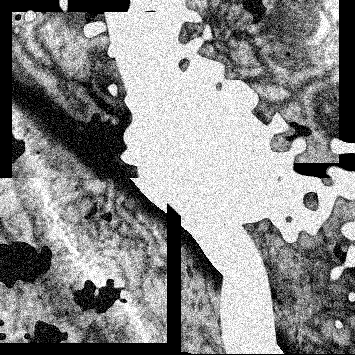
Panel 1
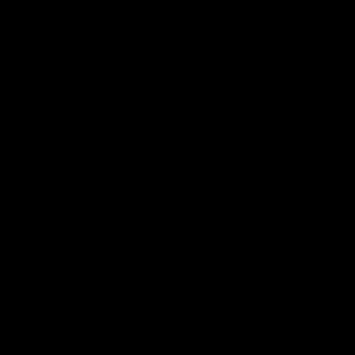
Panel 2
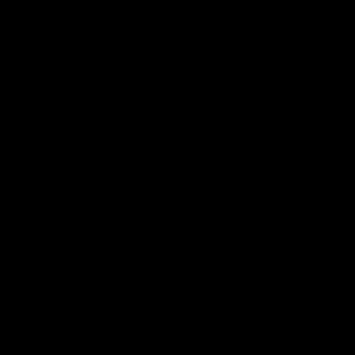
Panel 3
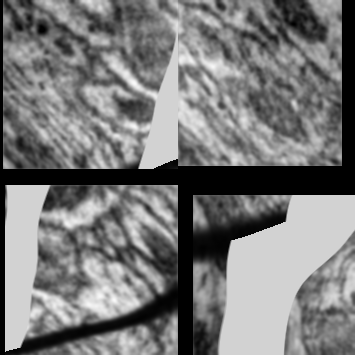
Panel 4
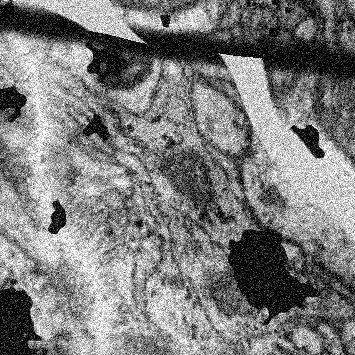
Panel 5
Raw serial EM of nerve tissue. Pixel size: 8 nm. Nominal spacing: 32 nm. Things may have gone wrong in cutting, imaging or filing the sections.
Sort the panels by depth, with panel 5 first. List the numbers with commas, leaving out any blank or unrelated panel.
5, 1, 4

